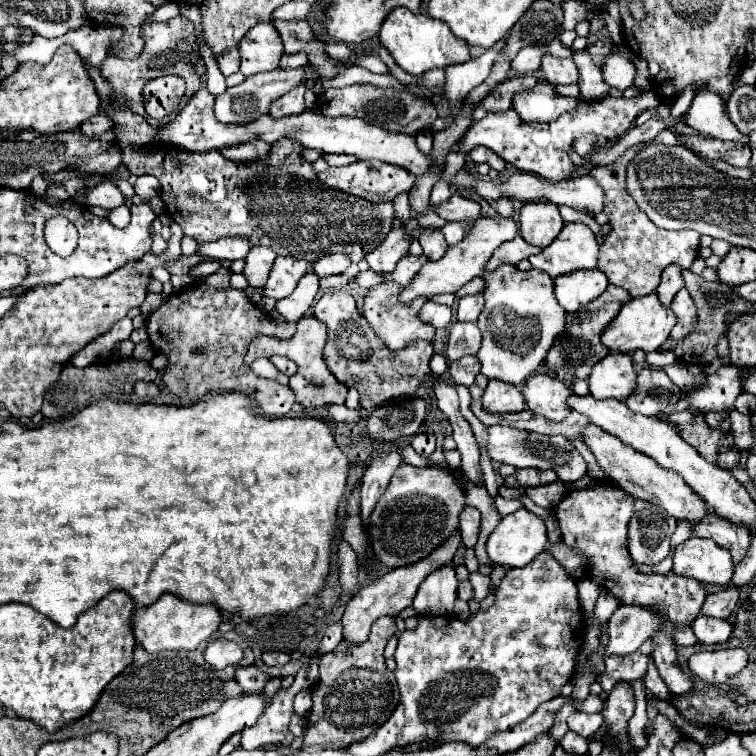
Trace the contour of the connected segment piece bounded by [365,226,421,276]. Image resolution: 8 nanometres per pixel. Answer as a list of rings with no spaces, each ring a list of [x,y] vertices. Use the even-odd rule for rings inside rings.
[[[401,226],[393,228],[389,232],[389,236],[373,250],[365,256],[365,260],[369,262],[369,268],[379,274],[379,276],[385,276],[385,274],[391,274],[395,270],[395,264],[409,254],[409,244],[411,240],[417,240],[419,238],[419,232],[421,230],[415,230],[413,238],[407,238],[407,234],[403,232]]]

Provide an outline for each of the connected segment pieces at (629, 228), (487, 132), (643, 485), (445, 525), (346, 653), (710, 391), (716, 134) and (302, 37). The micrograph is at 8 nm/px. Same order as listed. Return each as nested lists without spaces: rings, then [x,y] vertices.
[[[647,144],[629,148],[623,156],[619,156],[613,164],[605,168],[591,168],[591,176],[595,176],[601,188],[605,190],[605,196],[607,196],[605,214],[609,216],[609,222],[613,226],[613,232],[609,232],[605,238],[605,254],[601,254],[599,258],[599,270],[609,278],[613,286],[625,288],[633,298],[655,292],[655,288],[659,286],[659,276],[663,268],[667,268],[669,264],[689,268],[691,262],[697,258],[697,250],[699,250],[697,232],[691,232],[691,230],[669,232],[669,230],[655,226],[647,218],[647,214],[639,210],[635,200],[631,200],[631,196],[627,194],[625,168],[633,160],[635,152],[639,152],[639,148],[645,148],[645,146]]]
[[[647,90],[641,96],[633,96],[633,98],[619,98],[619,100],[603,98],[595,102],[581,102],[575,112],[563,114],[555,122],[523,122],[515,110],[489,112],[483,120],[475,122],[467,130],[467,136],[463,136],[463,140],[459,142],[461,150],[447,154],[447,164],[443,168],[441,180],[445,182],[453,180],[455,174],[465,166],[467,152],[473,150],[475,146],[485,146],[491,148],[495,154],[499,154],[505,162],[513,164],[517,170],[537,174],[551,182],[559,182],[577,170],[577,166],[569,158],[575,138],[579,138],[581,134],[595,134],[607,140],[617,140],[633,126],[635,118],[643,110],[651,110],[657,106],[659,106],[657,94],[653,90]]]
[[[589,424],[587,432],[583,432],[583,442],[595,454],[599,466],[609,474],[609,478],[617,480],[627,494],[639,496],[643,500],[651,500],[653,504],[667,510],[667,514],[675,516],[677,520],[687,518],[691,524],[695,520],[699,520],[699,516],[703,516],[703,512],[709,512],[707,504],[703,504],[703,500],[699,500],[699,496],[695,496],[695,492],[691,492],[691,488],[687,488],[683,476],[679,476],[675,470],[663,468],[661,464],[657,464],[649,456],[643,456],[641,452],[635,452],[633,448],[623,446],[621,440],[615,440],[615,436],[603,432],[599,426]]]
[[[401,464],[385,494],[371,514],[371,540],[375,556],[389,568],[409,566],[427,558],[453,532],[459,530],[459,512],[465,508],[465,492],[457,474],[447,468],[415,468]]]
[[[391,616],[379,618],[371,626],[367,642],[359,646],[339,644],[319,660],[319,682],[311,688],[313,708],[307,714],[307,730],[303,738],[305,752],[317,750],[339,750],[351,742],[365,740],[379,724],[383,724],[395,704],[399,702],[399,688],[395,676],[385,666],[383,650],[387,640],[395,634],[395,622]]]
[[[721,366],[719,372],[707,376],[707,384],[701,390],[695,392],[683,392],[681,398],[689,398],[691,406],[699,408],[701,412],[711,410],[733,410],[735,398],[743,392],[739,380],[747,374],[747,370],[741,370],[739,366]]]
[[[711,90],[695,92],[693,102],[685,112],[685,124],[717,140],[745,142],[745,138],[739,136],[735,124],[729,120],[729,114],[725,110],[725,100],[721,98],[721,94]]]
[[[275,20],[273,24],[283,38],[285,54],[305,50],[309,54],[309,60],[323,74],[323,60],[327,60],[325,48],[323,48],[321,40],[313,38],[313,32],[311,32],[311,26],[307,24],[307,20]]]

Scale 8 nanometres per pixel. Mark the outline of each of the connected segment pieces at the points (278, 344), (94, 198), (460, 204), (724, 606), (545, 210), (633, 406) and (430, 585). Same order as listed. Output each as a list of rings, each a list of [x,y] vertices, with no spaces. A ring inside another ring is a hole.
[[[305,316],[297,322],[297,332],[293,338],[289,340],[279,340],[273,336],[257,336],[251,340],[249,350],[245,354],[245,364],[251,364],[255,358],[269,358],[273,354],[285,356],[289,360],[293,360],[297,364],[297,374],[291,376],[289,384],[291,390],[295,392],[295,400],[305,406],[305,408],[313,408],[313,400],[345,400],[347,396],[347,386],[339,384],[339,380],[335,380],[335,376],[331,376],[331,372],[327,370],[327,364],[323,360],[323,344],[327,340],[327,326],[319,320],[315,320],[313,316]]]
[[[103,182],[95,188],[91,188],[91,192],[87,192],[85,204],[87,206],[101,206],[105,210],[113,210],[113,208],[123,204],[123,194],[113,182]]]
[[[453,194],[451,200],[447,200],[447,204],[439,204],[439,208],[435,208],[435,212],[439,216],[443,216],[445,220],[455,220],[455,222],[461,222],[461,220],[479,220],[483,218],[483,210],[479,206],[479,202],[473,202],[473,200],[467,200],[463,198],[461,194]]]
[[[733,586],[717,594],[709,594],[705,598],[705,604],[701,606],[701,614],[711,618],[729,618],[737,606],[737,600],[739,600],[739,590]]]
[[[527,202],[519,210],[519,234],[537,248],[547,248],[561,232],[563,218],[559,206],[551,202]]]
[[[643,368],[637,378],[635,392],[625,400],[627,408],[637,414],[657,414],[679,402],[681,388],[675,386],[663,370]]]
[[[443,566],[431,576],[423,580],[417,590],[413,608],[421,616],[437,616],[437,614],[453,614],[453,606],[457,600],[457,578],[451,566]]]

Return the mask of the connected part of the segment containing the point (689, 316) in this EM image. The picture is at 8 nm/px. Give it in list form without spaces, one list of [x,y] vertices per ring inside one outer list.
[[[683,288],[677,292],[671,310],[677,314],[677,324],[671,330],[671,338],[673,340],[681,340],[683,336],[687,336],[689,332],[693,332],[695,324],[697,324],[697,308],[693,304],[693,298],[689,296],[689,292]]]

